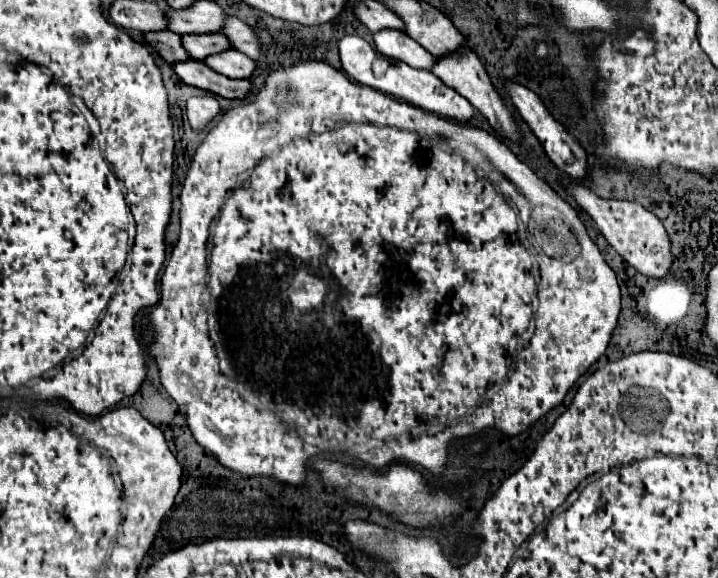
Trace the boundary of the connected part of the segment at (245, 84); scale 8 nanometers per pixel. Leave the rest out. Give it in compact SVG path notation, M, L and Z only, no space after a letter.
M192 58L188 62L176 62L176 66L172 66L172 70L182 82L204 88L204 90L224 96L224 98L244 98L252 86L250 80L232 80L228 76L214 72L204 62L192 60Z

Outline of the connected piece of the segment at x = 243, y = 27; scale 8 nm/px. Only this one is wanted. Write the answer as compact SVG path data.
M226 16L224 18L224 36L228 38L228 42L232 42L232 48L240 50L242 54L250 56L252 60L258 60L260 42L248 24L238 20L236 16Z

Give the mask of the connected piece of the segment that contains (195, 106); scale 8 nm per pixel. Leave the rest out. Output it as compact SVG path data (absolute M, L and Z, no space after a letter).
M212 94L192 96L192 98L188 98L186 110L188 110L188 120L190 120L192 128L200 130L220 112L220 104L218 104L216 96L212 96Z

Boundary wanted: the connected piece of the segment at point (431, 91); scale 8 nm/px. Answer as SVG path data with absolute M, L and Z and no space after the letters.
M344 36L338 42L338 48L340 48L342 68L354 82L376 88L378 92L384 92L392 98L404 100L408 104L414 104L418 108L424 108L426 112L432 112L444 118L454 118L460 122L466 122L472 118L474 114L472 104L464 96L460 96L454 88L446 86L440 78L436 78L430 70L416 70L404 62L392 62L392 58L384 58L382 54L376 54L376 50L360 36Z

